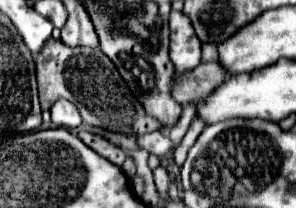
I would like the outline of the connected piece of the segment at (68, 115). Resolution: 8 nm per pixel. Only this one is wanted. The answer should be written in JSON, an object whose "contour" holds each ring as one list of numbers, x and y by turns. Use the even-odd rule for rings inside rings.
{"contour":[[64,98,56,100,54,106,50,108,50,112,52,112,52,122,56,126,62,126,62,128,78,128,82,124,82,118,80,118,78,108,72,102,64,100]]}

